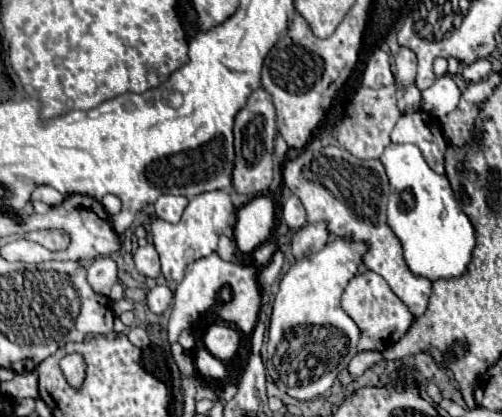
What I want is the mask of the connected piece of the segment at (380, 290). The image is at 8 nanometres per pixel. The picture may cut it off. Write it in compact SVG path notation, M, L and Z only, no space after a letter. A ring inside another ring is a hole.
M365 270L359 272L351 278L351 282L347 284L343 298L341 298L341 308L345 310L345 314L359 326L359 344L357 350L385 350L391 344L395 344L411 326L413 322L413 314L409 312L409 308L391 292L389 284L375 272Z

